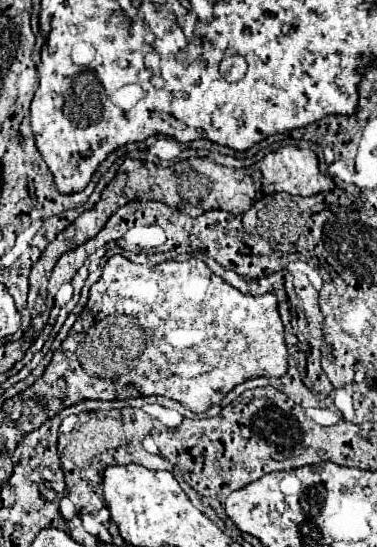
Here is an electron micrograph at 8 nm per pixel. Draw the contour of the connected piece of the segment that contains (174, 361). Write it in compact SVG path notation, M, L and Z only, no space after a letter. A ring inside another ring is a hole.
M113 255L101 279L91 287L89 301L75 323L103 323L107 315L127 315L139 319L147 335L147 379L143 379L143 397L163 395L179 401L193 413L205 413L239 383L253 377L283 377L287 373L285 329L277 311L277 297L265 293L259 297L243 295L221 277L217 277L205 261L193 257L189 261L165 261L155 267L137 265L123 255Z

